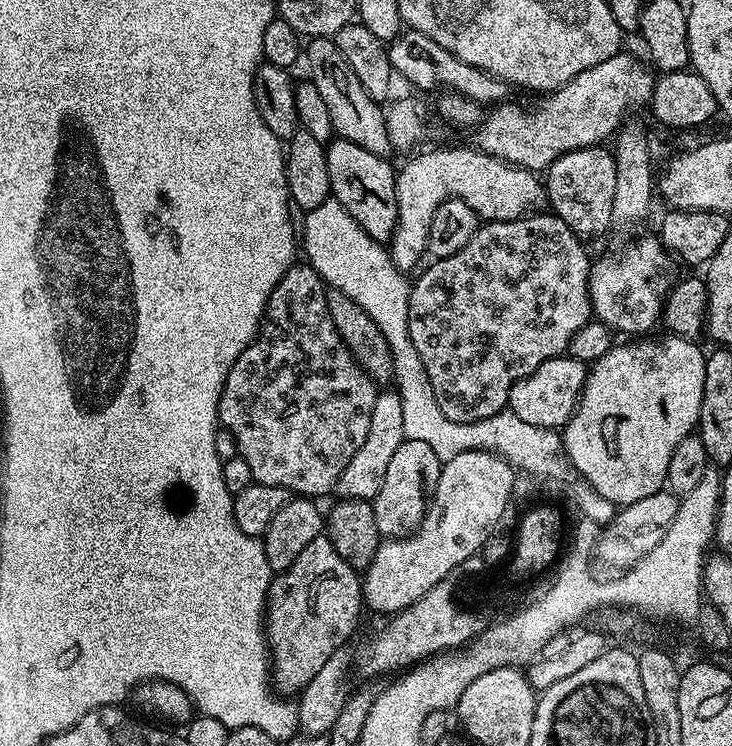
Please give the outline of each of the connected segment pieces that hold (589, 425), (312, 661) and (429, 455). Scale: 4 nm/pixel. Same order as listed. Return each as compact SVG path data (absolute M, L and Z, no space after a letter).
M663 335L636 338L628 342L632 344L617 343L603 358L595 361L588 369L576 412L562 429L564 452L573 469L614 506L633 504L657 492L656 476L667 477L670 454L674 454L672 440L676 440L676 428L668 428L668 440L664 440L664 396L672 396L672 400L676 400L684 340L680 336Z
M321 534L318 538L314 538L314 542L310 542L310 546L306 546L306 550L302 550L302 554L298 554L298 558L294 560L294 566L290 566L273 579L268 591L266 635L268 638L268 651L270 653L270 675L275 691L280 694L288 694L284 692L300 693L308 685L310 678L314 678L314 674L318 674L318 670L322 670L322 666L326 666L326 661L330 659L330 654L334 654L349 643L347 640L355 634L356 623L360 620L360 608L362 609L362 580L358 575L357 569L351 568L338 555L338 550L334 550L334 546L328 541L327 535Z
M405 438L402 446L390 458L386 478L382 478L382 490L378 490L375 500L371 501L374 522L381 537L403 538L411 536L424 520L430 497L436 491L442 462L426 442Z

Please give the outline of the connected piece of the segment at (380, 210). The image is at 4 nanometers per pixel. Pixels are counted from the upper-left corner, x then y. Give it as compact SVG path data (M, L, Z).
M333 139L327 145L326 170L330 170L330 186L332 196L370 234L370 238L381 242L391 241L396 229L398 216L398 198L396 197L395 167L388 165L389 161L378 154L370 154L370 150L362 150L362 146L354 146L354 142Z

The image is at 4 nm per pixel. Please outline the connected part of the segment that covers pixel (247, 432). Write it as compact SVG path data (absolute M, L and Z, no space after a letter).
M296 262L286 270L286 274L278 282L278 286L274 286L264 311L264 322L260 326L256 339L241 354L238 362L234 362L234 366L226 378L224 389L220 395L219 423L234 438L236 454L244 459L246 466L250 466L250 474L255 483L262 486L283 488L285 493L295 494L300 498L317 498L316 496L324 496L328 491L331 493L335 489L338 478L342 478L342 470L346 470L346 466L350 466L350 458L354 458L354 454L358 454L362 442L366 442L366 430L370 430L370 414L374 410L377 395L377 385L360 369L355 358L348 353L347 346L340 341L340 335L326 306L326 285L324 281L313 270L311 264Z

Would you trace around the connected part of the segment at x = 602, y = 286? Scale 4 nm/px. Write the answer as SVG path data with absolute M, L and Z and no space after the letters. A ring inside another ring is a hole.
M655 235L643 236L636 238L641 240L633 239L633 244L622 249L620 256L593 259L588 269L588 293L593 317L611 328L613 333L629 332L632 338L651 333L651 328L661 323L664 299L674 283L674 260L668 249Z

